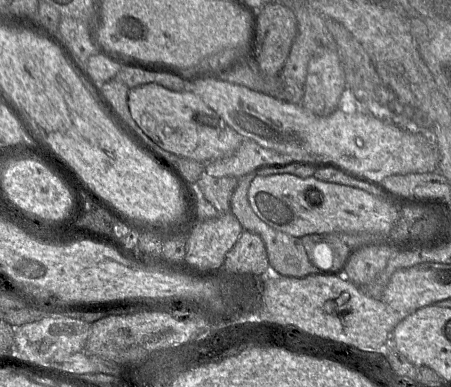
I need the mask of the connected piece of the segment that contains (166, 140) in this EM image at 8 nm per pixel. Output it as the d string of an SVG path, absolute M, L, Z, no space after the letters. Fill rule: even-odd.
M145 84L130 89L128 108L138 127L162 149L201 163L232 154L244 140L189 88L174 92L157 84Z

